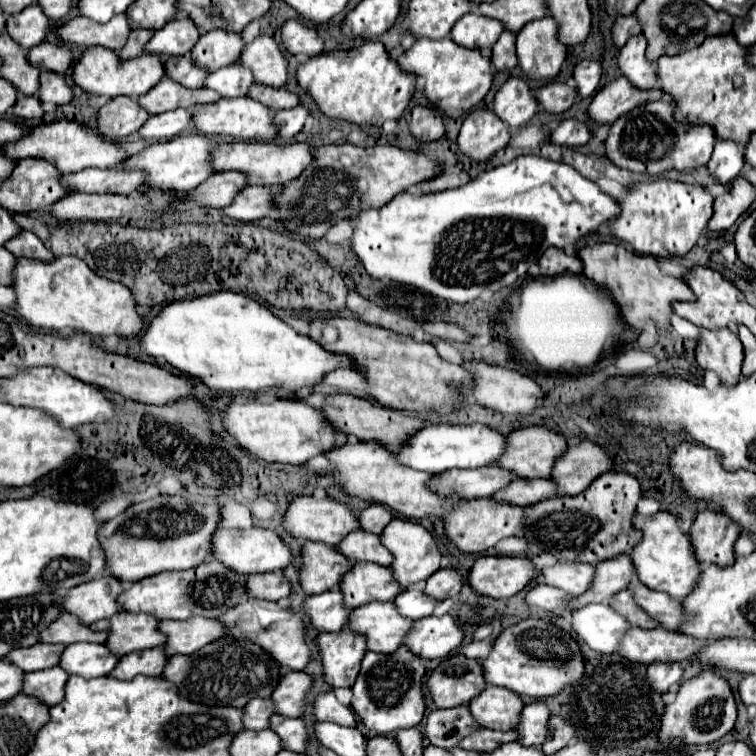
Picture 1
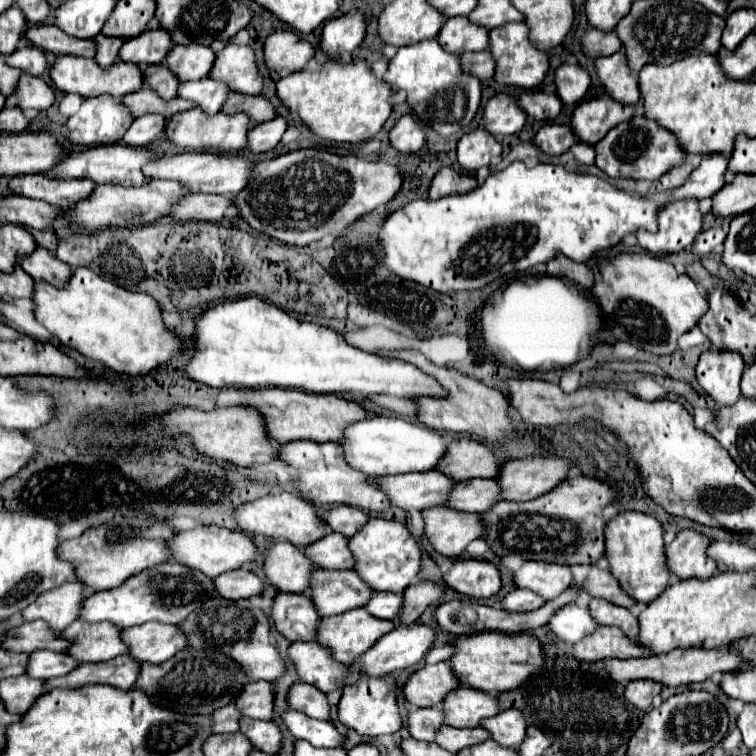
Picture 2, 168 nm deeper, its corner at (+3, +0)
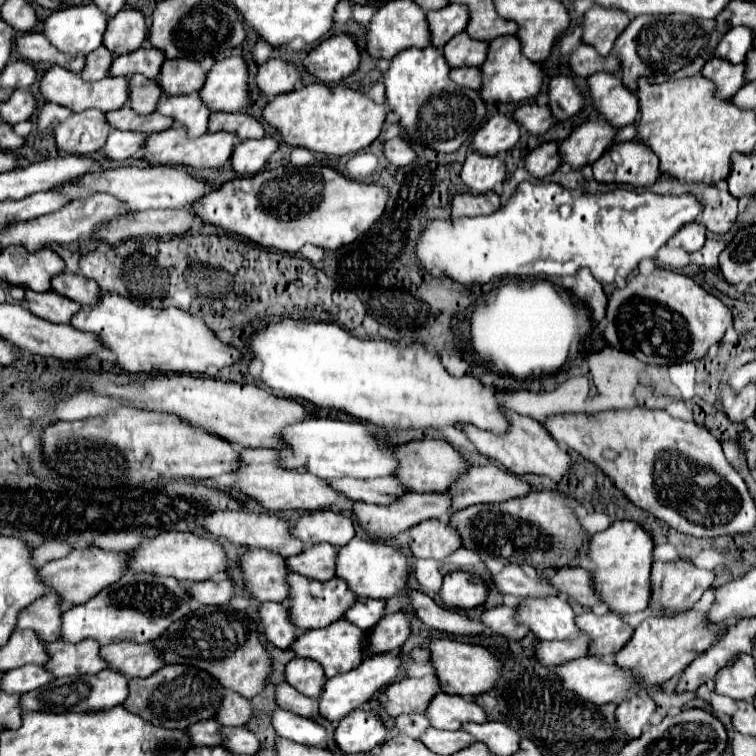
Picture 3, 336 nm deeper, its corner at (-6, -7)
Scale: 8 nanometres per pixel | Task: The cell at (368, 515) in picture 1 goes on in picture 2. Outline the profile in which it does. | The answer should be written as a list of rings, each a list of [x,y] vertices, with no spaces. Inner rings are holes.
[[[337,505],[329,511],[323,511],[319,517],[331,531],[337,531],[345,537],[355,535],[355,531],[359,527],[363,527],[363,523],[367,523],[367,519],[369,519],[361,509],[347,507],[347,505]]]

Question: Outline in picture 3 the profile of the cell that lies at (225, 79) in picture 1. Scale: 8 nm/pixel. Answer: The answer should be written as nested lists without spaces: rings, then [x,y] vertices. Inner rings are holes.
[[[184,94],[184,96],[164,96],[156,108],[160,114],[174,118],[176,126],[188,128],[188,136],[200,136],[208,130],[208,118],[212,110],[208,112],[208,106],[204,106],[204,100],[200,94]]]

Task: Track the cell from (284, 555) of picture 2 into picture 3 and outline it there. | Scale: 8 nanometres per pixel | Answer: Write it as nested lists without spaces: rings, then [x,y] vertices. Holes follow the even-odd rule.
[[[250,548],[242,558],[242,572],[244,572],[244,584],[250,590],[252,598],[260,602],[284,602],[290,594],[290,588],[286,586],[286,558],[280,554],[272,554],[272,550],[260,550]]]

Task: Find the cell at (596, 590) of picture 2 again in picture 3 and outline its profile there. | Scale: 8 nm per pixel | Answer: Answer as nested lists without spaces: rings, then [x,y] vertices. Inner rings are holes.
[[[580,566],[576,568],[550,568],[546,570],[550,582],[566,596],[574,598],[582,606],[596,606],[600,604],[600,596],[596,594],[596,588],[592,586],[592,574]]]

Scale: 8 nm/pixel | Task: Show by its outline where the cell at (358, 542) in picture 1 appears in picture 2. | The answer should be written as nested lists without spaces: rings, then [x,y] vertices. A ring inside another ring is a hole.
[[[329,533],[317,543],[311,543],[303,553],[321,569],[351,569],[351,551],[347,551],[343,535]]]

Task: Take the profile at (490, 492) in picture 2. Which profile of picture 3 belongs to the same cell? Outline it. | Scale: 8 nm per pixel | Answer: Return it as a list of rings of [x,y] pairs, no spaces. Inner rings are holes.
[[[442,492],[442,494],[404,494],[402,498],[398,498],[390,506],[354,502],[354,514],[358,516],[360,526],[364,526],[370,532],[370,536],[374,536],[378,540],[394,538],[400,532],[404,532],[404,530],[408,530],[424,520],[430,520],[430,518],[438,518],[438,520],[448,522],[450,510],[452,510],[452,496],[448,492]]]

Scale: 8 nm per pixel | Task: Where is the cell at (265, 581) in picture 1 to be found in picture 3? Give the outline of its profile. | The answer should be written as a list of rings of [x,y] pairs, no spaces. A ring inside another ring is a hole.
[[[214,578],[214,580],[204,580],[192,586],[192,598],[196,598],[202,604],[226,604],[236,596],[236,586],[228,578]]]

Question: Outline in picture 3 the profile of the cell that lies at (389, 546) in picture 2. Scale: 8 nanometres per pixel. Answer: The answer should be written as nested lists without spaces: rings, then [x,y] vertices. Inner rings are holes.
[[[352,538],[346,546],[338,548],[338,558],[336,558],[336,576],[344,578],[350,586],[350,590],[360,596],[360,598],[382,598],[388,600],[408,586],[408,576],[410,576],[412,564],[408,556],[398,550],[396,546],[390,546],[380,540],[370,540],[370,538]]]

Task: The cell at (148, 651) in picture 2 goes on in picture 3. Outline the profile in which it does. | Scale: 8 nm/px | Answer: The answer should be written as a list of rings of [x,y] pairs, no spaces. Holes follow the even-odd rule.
[[[152,642],[108,644],[108,646],[102,646],[100,656],[110,664],[110,668],[122,672],[126,678],[144,678],[164,666]]]

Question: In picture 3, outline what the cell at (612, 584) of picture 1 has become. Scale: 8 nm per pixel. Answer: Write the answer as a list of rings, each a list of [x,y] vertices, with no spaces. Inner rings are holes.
[[[410,592],[410,598],[416,610],[416,616],[434,630],[442,630],[450,636],[460,636],[460,638],[480,636],[488,630],[480,620],[472,620],[466,614],[460,614],[456,610],[436,606],[436,602],[422,592]]]

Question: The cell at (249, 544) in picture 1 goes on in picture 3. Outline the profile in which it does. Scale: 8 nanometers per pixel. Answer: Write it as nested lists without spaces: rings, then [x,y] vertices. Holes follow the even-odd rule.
[[[166,532],[150,542],[144,542],[132,552],[132,562],[128,564],[134,572],[152,572],[160,576],[174,576],[176,580],[210,580],[214,576],[228,572],[228,554],[224,546],[216,540],[200,538],[192,532]]]

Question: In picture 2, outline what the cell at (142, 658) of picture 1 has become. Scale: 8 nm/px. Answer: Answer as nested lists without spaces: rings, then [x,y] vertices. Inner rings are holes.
[[[119,655],[105,663],[85,663],[75,667],[71,673],[55,679],[47,679],[43,691],[49,693],[57,687],[85,687],[85,685],[113,685],[123,691],[131,689],[135,683],[135,675],[139,673],[139,663],[135,663],[127,655]]]

